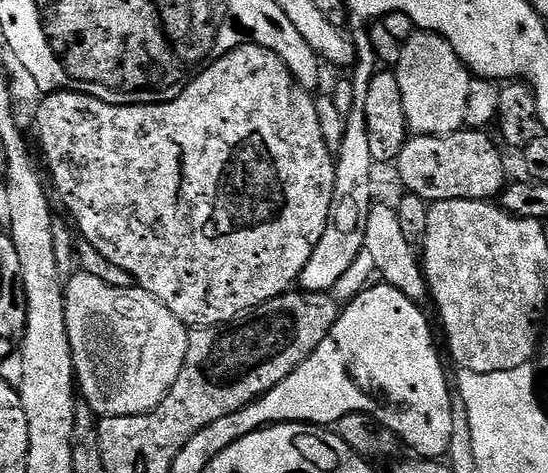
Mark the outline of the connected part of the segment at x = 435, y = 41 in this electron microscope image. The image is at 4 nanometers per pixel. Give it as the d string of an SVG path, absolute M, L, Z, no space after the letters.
M416 30L401 49L401 61L394 68L401 85L401 101L405 104L407 126L415 135L442 135L460 130L467 122L471 68L457 57L453 45L433 31Z

